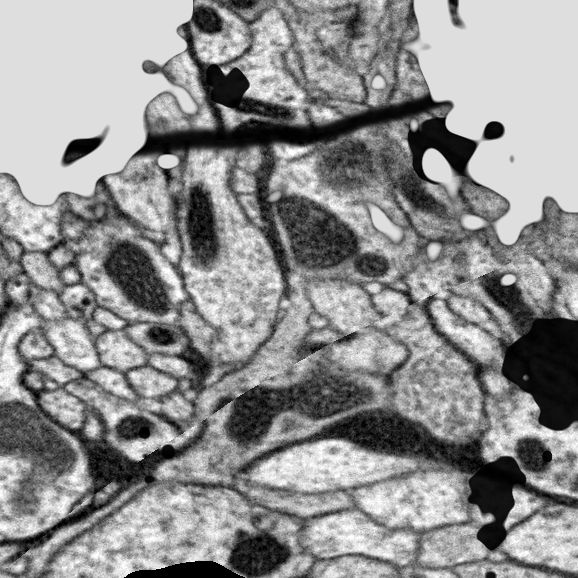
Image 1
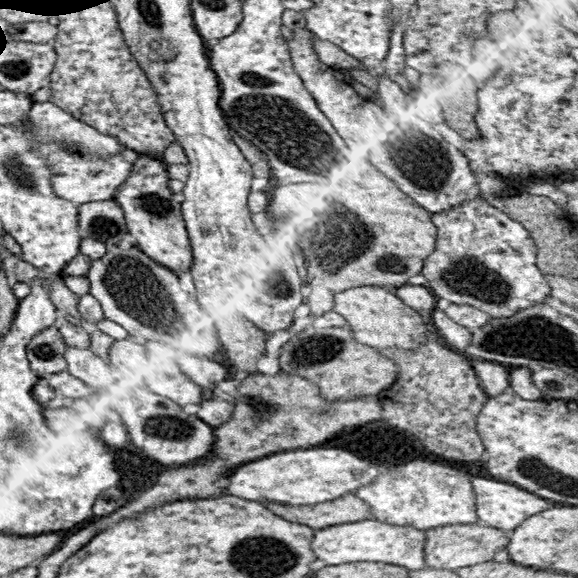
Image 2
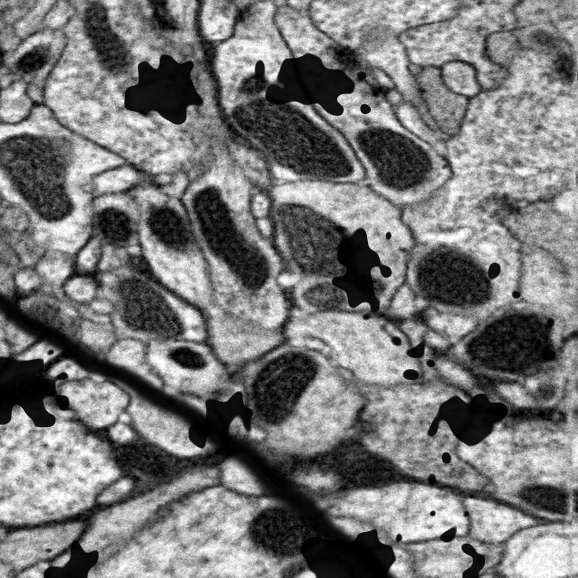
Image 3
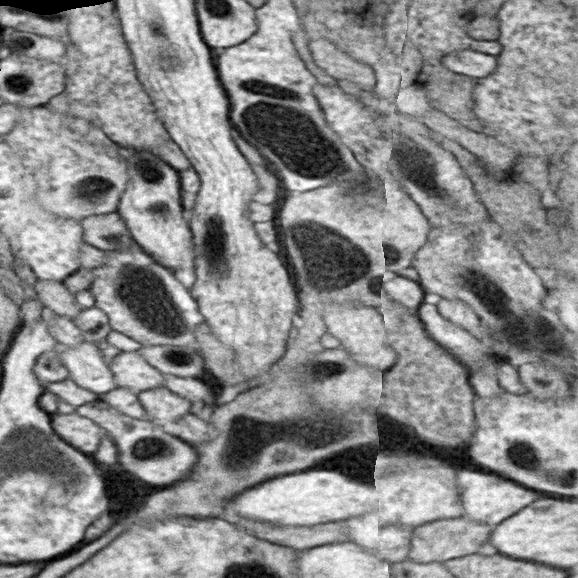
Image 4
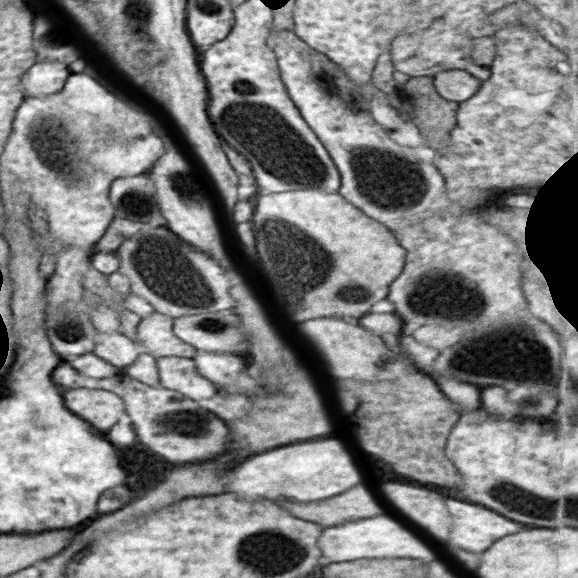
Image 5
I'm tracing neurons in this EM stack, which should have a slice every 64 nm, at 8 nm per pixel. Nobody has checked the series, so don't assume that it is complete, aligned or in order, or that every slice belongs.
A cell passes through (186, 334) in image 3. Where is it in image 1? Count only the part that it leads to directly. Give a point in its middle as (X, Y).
(128, 276)

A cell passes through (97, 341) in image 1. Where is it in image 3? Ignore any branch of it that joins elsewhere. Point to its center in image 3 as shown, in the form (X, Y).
(128, 357)

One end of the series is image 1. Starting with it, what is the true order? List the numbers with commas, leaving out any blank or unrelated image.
1, 4, 2, 5, 3

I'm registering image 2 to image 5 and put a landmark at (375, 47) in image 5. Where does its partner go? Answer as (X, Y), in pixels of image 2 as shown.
(387, 39)

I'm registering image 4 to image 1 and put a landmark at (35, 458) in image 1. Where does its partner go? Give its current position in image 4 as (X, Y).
(49, 482)

